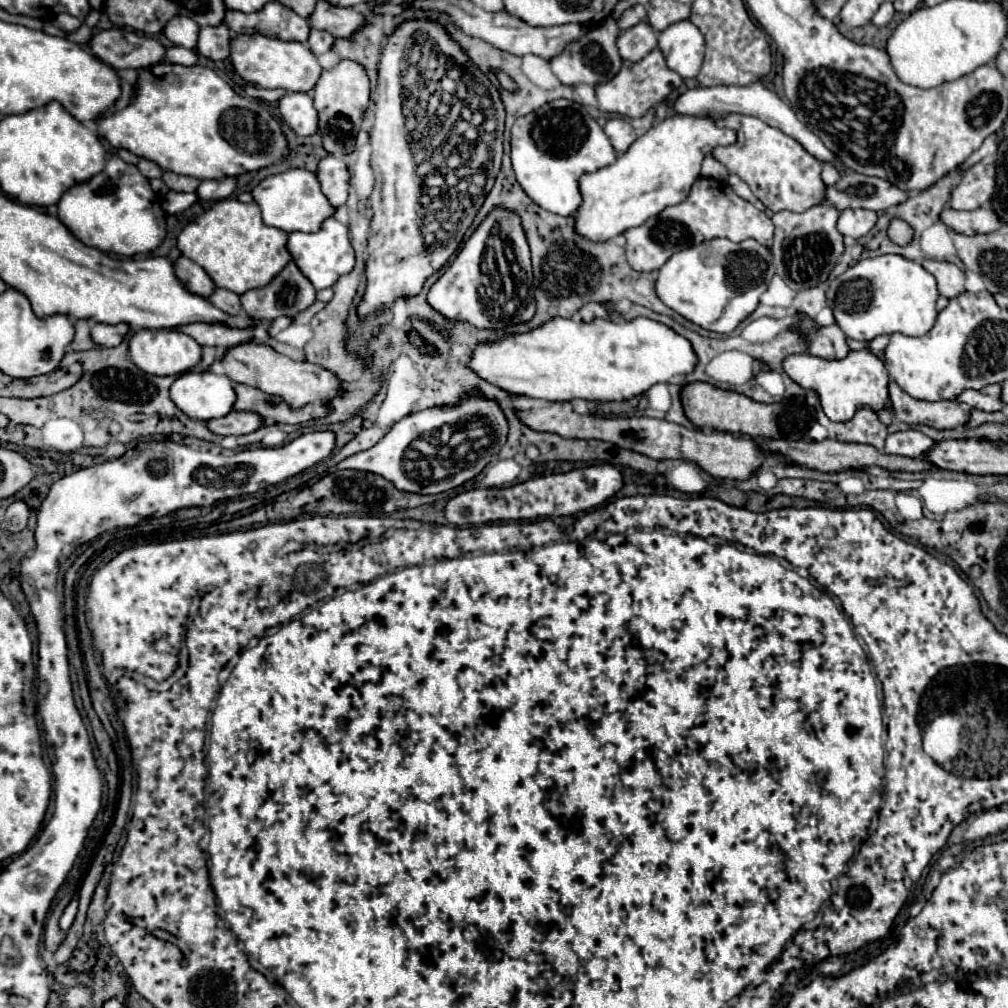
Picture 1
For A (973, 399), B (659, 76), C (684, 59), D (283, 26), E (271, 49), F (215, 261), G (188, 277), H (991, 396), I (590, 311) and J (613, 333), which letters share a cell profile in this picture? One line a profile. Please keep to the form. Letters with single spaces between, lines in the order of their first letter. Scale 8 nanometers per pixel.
A H
B
C
D
E
F
G
I
J

